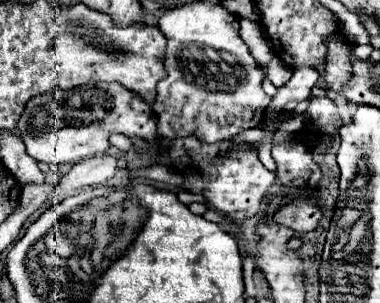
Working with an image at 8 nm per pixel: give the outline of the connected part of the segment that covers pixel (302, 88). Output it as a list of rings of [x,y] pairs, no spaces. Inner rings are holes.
[[[301,65],[293,69],[293,77],[287,85],[279,87],[277,95],[271,101],[271,107],[285,107],[287,103],[301,103],[303,99],[309,97],[311,87],[317,83],[319,71],[315,67]]]

